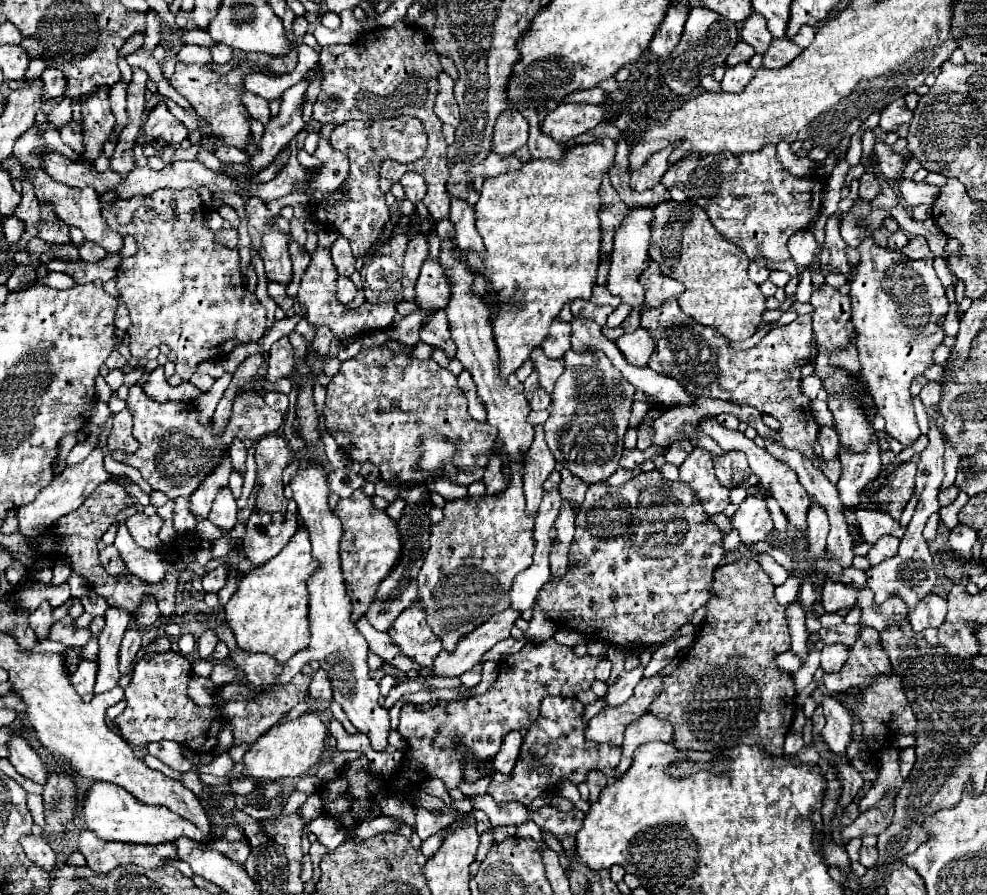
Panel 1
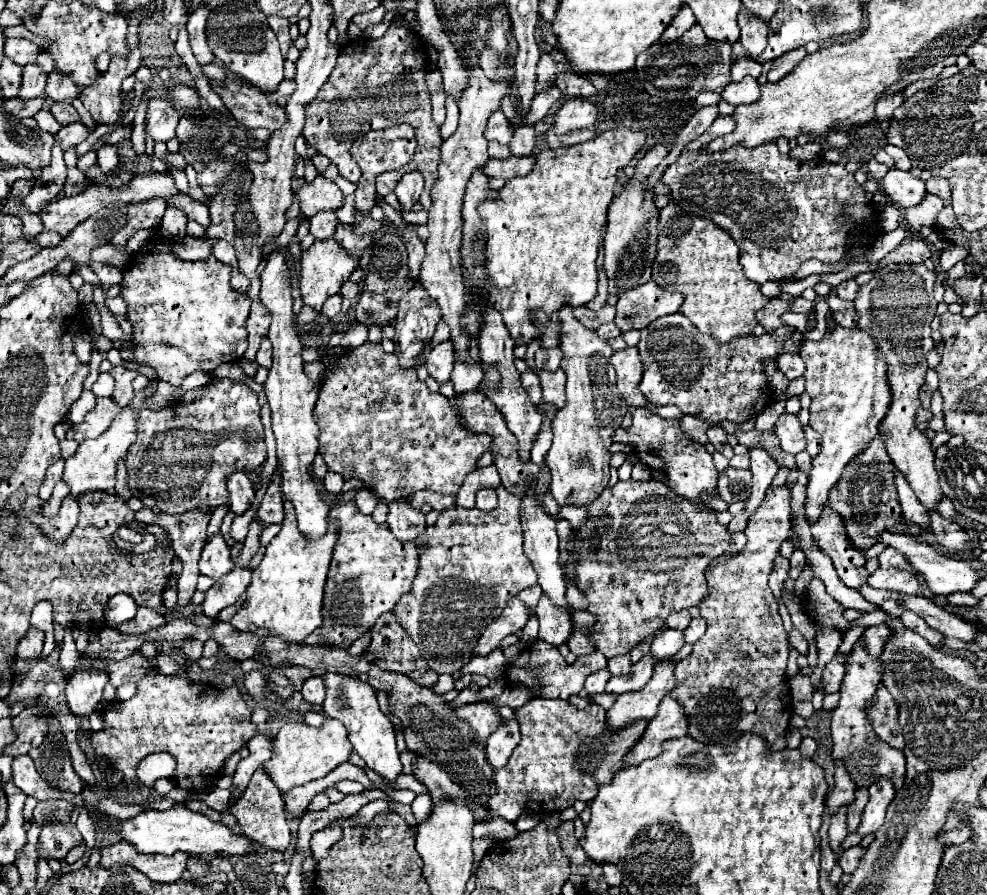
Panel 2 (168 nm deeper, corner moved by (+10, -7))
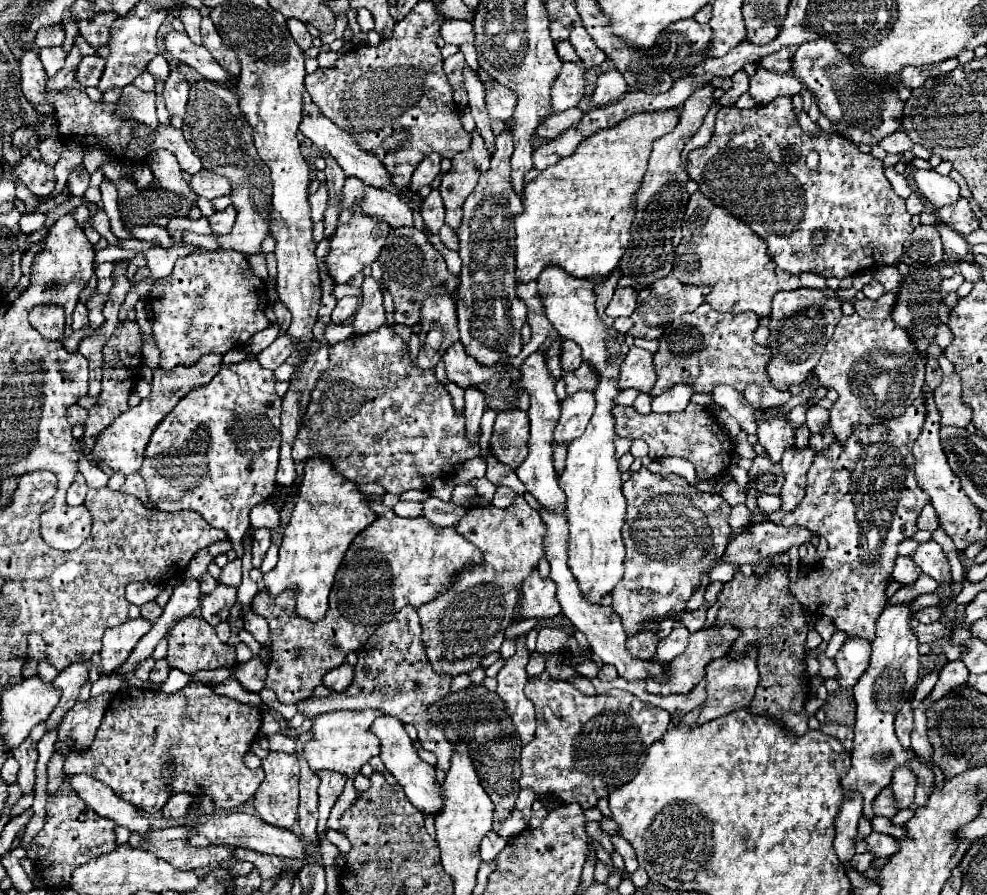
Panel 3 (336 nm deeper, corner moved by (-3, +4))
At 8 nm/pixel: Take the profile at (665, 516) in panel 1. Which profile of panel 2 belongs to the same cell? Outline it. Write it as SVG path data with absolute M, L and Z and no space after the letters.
M626 480L626 482L618 482L616 486L612 488L606 488L596 504L590 504L586 508L588 512L588 518L578 526L576 532L584 532L584 536L600 536L600 552L588 552L588 548L584 548L584 544L580 544L580 564L576 564L576 576L580 576L580 584L578 590L588 598L588 612L596 618L596 624L590 628L590 634L588 638L592 638L594 646L606 656L606 658L614 658L614 656L620 656L620 654L628 654L634 646L638 646L640 642L652 642L664 628L666 628L666 618L672 614L672 612L680 612L680 610L686 610L686 608L692 608L692 606L700 606L702 600L708 596L708 584L706 584L706 578L704 578L704 572L708 568L708 564L726 554L728 552L728 546L730 546L730 536L726 532L726 526L722 526L718 520L714 522L714 516L708 514L708 512L698 512L690 500L686 500L684 496L672 492L664 482L658 482L658 480L646 480L646 482L634 482L634 480Z

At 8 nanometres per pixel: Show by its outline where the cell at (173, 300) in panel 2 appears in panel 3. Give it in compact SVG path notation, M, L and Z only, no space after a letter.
M203 249L201 253L177 259L173 273L153 283L149 303L155 315L153 337L161 351L161 369L173 369L177 365L195 365L207 353L227 353L231 349L243 349L247 347L249 337L271 325L265 317L265 283L251 271L247 255L237 251Z

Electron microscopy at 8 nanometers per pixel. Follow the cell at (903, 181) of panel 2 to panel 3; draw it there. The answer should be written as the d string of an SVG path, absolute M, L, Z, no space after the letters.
M913 169L913 179L915 187L919 193L925 195L925 201L933 207L945 207L953 205L959 195L959 185L951 177L943 177L937 171L923 171L923 169Z

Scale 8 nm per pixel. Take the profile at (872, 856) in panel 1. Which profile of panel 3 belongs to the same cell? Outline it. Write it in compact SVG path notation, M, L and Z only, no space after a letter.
M875 831L867 837L867 843L869 843L871 851L873 851L875 855L879 855L879 857L891 857L891 855L895 855L897 849L899 849L897 841L895 841L891 835L875 833Z

